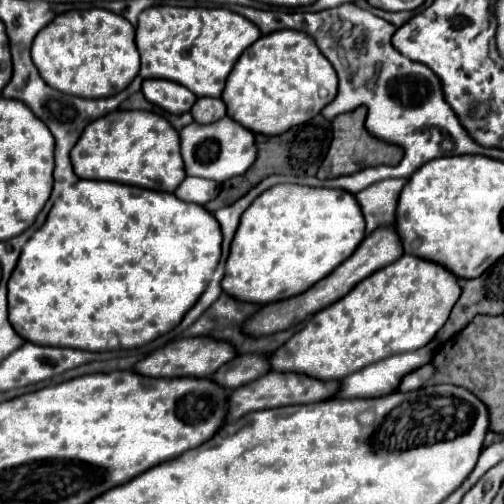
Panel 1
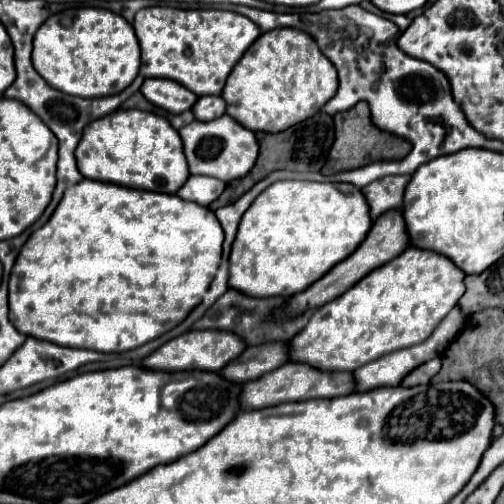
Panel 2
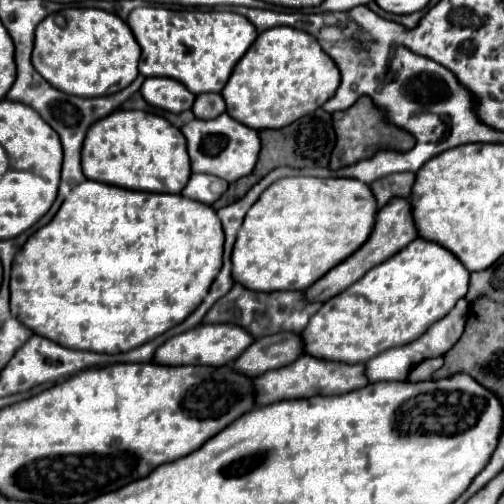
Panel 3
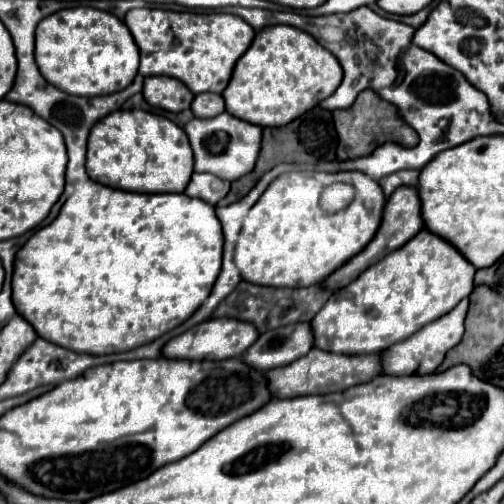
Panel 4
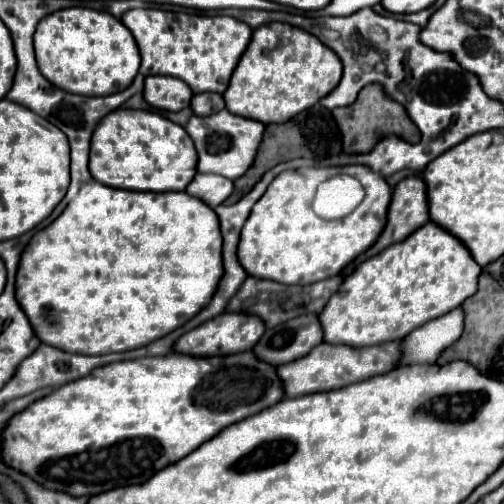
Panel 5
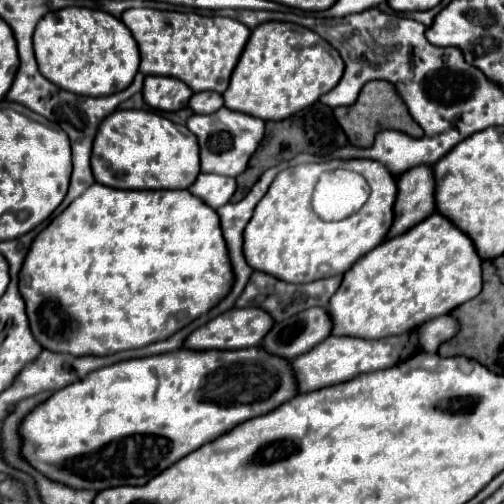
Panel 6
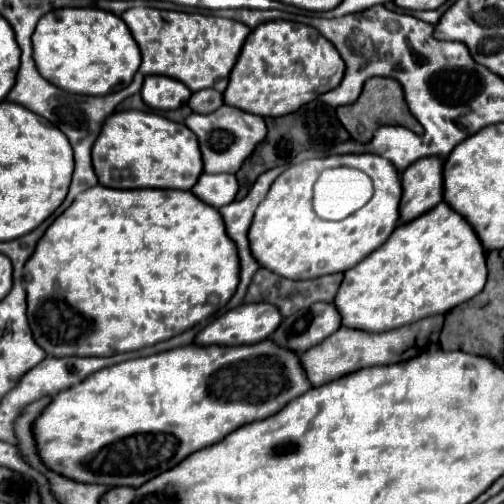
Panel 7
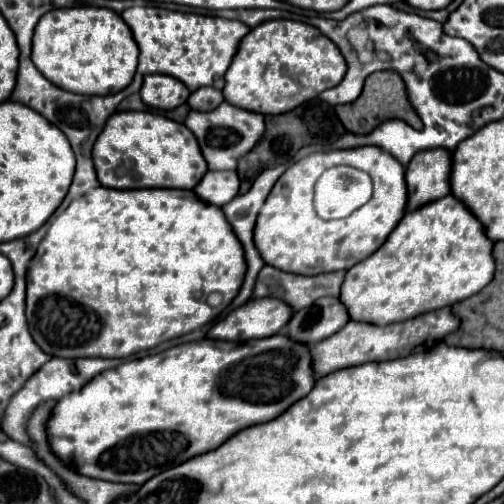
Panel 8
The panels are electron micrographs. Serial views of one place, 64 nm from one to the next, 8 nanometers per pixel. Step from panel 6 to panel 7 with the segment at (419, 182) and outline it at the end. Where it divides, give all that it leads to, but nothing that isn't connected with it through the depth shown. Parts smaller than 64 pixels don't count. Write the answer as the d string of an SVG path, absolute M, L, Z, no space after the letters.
M418 160L402 172L400 224L412 222L442 202L442 162Z

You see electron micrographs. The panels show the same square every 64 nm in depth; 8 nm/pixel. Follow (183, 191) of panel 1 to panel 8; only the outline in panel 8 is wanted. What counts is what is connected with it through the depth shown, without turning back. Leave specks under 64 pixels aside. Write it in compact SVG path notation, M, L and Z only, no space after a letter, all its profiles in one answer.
M206 172L194 192L208 204L224 206L238 194L238 186L240 180L236 172Z

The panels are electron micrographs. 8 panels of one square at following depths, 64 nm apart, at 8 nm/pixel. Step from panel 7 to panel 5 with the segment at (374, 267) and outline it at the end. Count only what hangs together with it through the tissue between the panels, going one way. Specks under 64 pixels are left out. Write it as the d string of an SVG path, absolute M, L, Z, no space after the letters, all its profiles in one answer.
M428 222L406 240L362 262L340 284L320 316L324 342L354 348L400 340L414 328L460 306L478 288L480 266L458 238Z

